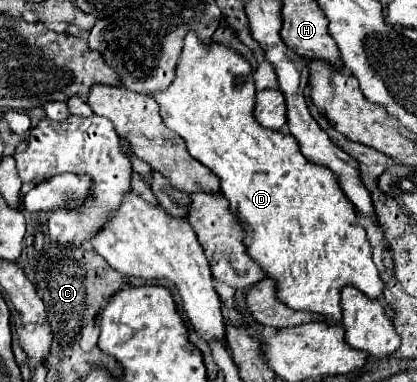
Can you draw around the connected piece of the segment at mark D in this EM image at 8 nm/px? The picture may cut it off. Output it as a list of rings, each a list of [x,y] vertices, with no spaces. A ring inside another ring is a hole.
[[[190,31],[186,37],[184,37],[184,49],[182,49],[182,55],[176,63],[176,77],[172,81],[172,85],[168,85],[168,89],[164,91],[158,91],[154,93],[152,97],[156,99],[156,103],[160,105],[160,115],[166,123],[166,127],[170,127],[172,131],[176,131],[184,141],[186,141],[186,147],[188,147],[188,153],[200,161],[202,165],[206,165],[212,173],[218,175],[220,179],[220,185],[222,185],[222,193],[224,197],[230,201],[230,209],[238,215],[240,223],[244,225],[244,245],[248,249],[248,253],[252,255],[252,259],[268,273],[268,277],[272,277],[276,281],[276,287],[278,287],[278,299],[282,303],[286,303],[290,309],[296,309],[296,311],[312,311],[312,313],[320,313],[326,317],[326,321],[330,319],[330,323],[340,323],[342,319],[342,307],[340,307],[340,289],[344,285],[358,285],[358,289],[368,295],[368,297],[380,297],[382,293],[382,279],[380,279],[380,273],[378,273],[378,267],[374,265],[372,261],[372,247],[366,239],[366,231],[356,223],[356,209],[352,205],[352,201],[344,195],[344,191],[340,189],[338,181],[336,181],[336,175],[324,167],[324,165],[316,165],[316,163],[310,163],[302,153],[300,153],[300,147],[298,147],[298,141],[292,137],[292,135],[286,135],[286,133],[280,133],[280,131],[272,131],[272,129],[264,129],[256,119],[254,119],[254,95],[256,95],[256,89],[254,89],[254,79],[252,79],[252,67],[246,59],[242,59],[242,55],[238,51],[234,51],[232,47],[228,45],[222,45],[222,43],[216,43],[216,41],[200,41],[196,31]]]

